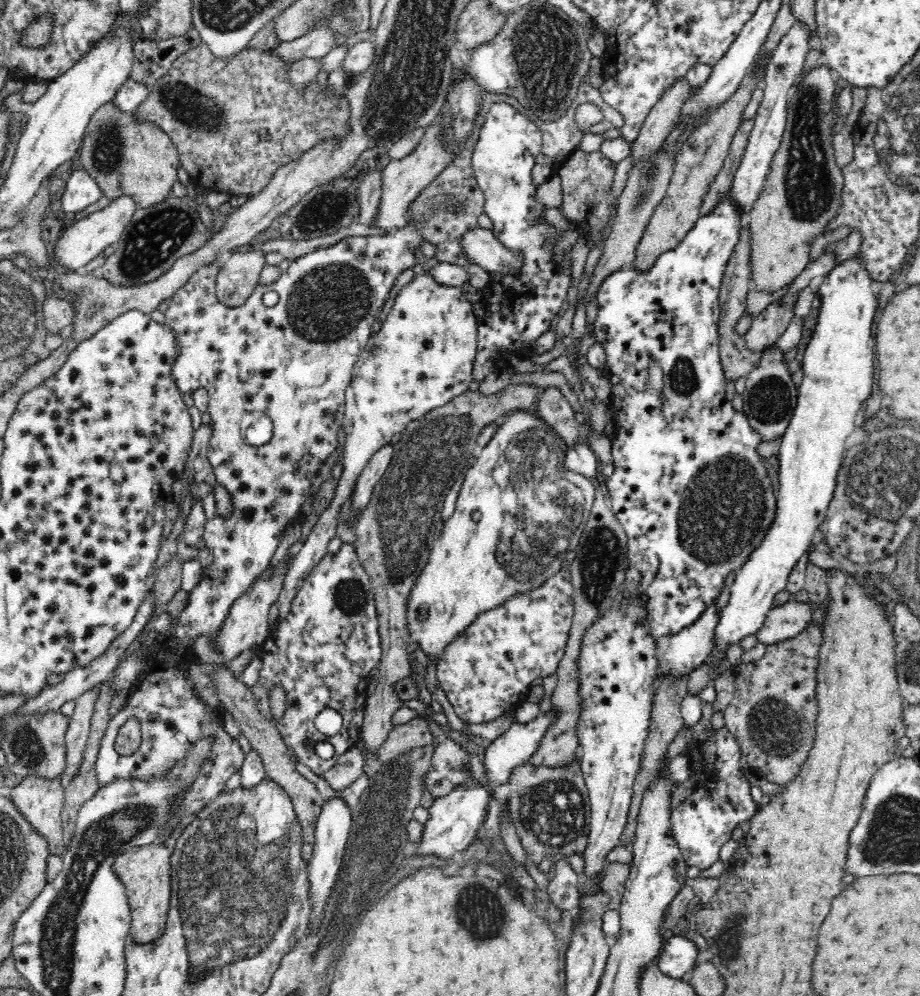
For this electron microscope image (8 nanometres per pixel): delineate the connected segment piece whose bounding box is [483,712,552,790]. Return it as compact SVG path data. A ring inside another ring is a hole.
M550 712L540 713L526 724L514 723L504 734L485 745L483 766L487 781L494 790L508 783L511 771L516 766L530 760L550 722Z

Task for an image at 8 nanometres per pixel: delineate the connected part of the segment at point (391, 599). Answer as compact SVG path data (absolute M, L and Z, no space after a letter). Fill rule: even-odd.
M509 384L491 396L467 389L444 406L413 419L401 432L402 438L393 444L392 460L375 484L370 504L353 524L352 529L357 536L354 542L356 550L360 562L371 576L375 591L383 647L382 658L377 666L377 687L374 694L367 698L359 734L364 757L363 772L369 778L381 770L382 761L377 750L393 726L392 714L403 706L392 684L410 676L408 652L412 642L407 617L408 599L426 567L435 540L442 532L444 522L440 512L444 496L465 468L474 462L474 448L482 429L495 423L505 411L512 411L514 407L533 408L538 400L536 396L536 384Z

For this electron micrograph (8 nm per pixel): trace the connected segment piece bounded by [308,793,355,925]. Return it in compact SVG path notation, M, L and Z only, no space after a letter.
M343 793L342 795L340 798L332 798L332 800L326 800L326 802L322 803L321 812L317 818L313 855L308 865L312 895L314 895L316 902L310 925L322 915L322 911L325 910L325 904L329 902L328 894L332 892L332 884L336 882L336 876L340 866L342 866L344 853L352 830L353 810L355 808L348 808L346 805L348 800L342 798L346 797L346 794Z

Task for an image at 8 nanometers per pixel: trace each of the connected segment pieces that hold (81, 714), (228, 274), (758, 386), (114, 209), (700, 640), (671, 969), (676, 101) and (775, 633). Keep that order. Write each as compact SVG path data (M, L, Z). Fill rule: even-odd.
M94 684L90 690L80 694L76 698L76 706L73 714L69 716L69 722L65 734L65 743L67 746L67 769L63 776L64 782L70 782L80 769L84 744L90 734L92 715L94 707L100 692L100 684Z
M257 245L250 252L231 252L216 274L216 295L224 305L240 307L258 285L266 257Z
M768 347L762 362L747 374L743 397L743 411L752 429L763 436L763 442L782 438L792 418L798 391L785 361L785 354L777 348Z
M127 194L114 200L105 200L100 210L85 216L65 229L55 244L55 260L64 268L71 271L84 270L85 264L99 259L103 250L120 240L125 226L131 221L137 202Z
M715 600L698 621L670 636L667 649L658 658L659 676L686 676L696 666L706 663L712 652L712 632L718 622L718 612Z
M682 935L666 938L657 966L672 978L682 978L700 962L697 944Z
M684 76L674 80L665 90L665 94L652 106L648 116L645 116L646 120L642 122L639 135L633 142L633 162L660 148L660 144L675 128L685 100L693 92L694 89Z
M787 601L768 611L764 624L755 635L766 646L794 638L812 624L812 618L814 610L808 602Z

